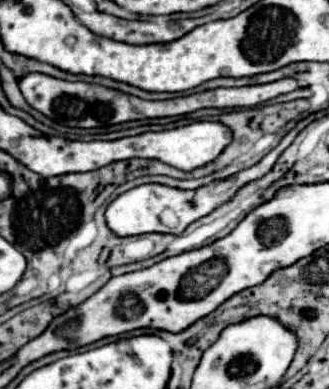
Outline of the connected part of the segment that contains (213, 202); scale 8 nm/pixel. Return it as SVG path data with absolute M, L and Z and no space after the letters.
M299 121L285 137L283 141L271 149L259 163L255 163L249 169L243 169L223 181L213 181L205 187L199 187L195 191L181 191L181 189L173 189L173 187L165 187L159 183L147 183L147 185L139 185L135 189L125 191L123 195L119 195L115 201L109 203L107 211L105 211L105 221L107 227L119 235L119 237L131 237L131 235L143 235L143 233L173 233L173 235L181 235L187 225L191 225L193 221L209 215L215 207L227 203L243 185L261 179L265 173L269 173L277 161L277 157L293 143L293 139L299 135L301 129L305 129L309 125L309 121Z

